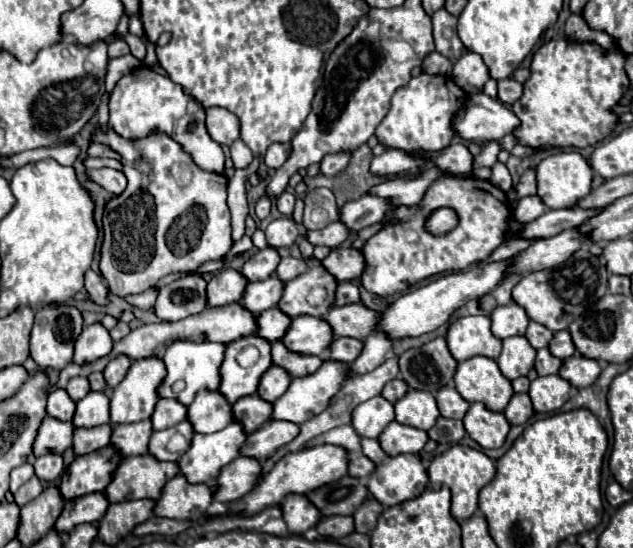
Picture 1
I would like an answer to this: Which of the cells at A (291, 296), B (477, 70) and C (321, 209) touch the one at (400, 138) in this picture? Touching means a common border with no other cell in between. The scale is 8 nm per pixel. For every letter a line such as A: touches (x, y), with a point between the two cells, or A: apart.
A: apart
B: touches (458, 86)
C: apart

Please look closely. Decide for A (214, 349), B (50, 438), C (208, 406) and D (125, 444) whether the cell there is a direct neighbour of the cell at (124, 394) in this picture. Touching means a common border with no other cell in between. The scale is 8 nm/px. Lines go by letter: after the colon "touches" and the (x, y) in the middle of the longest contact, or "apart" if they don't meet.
A: touches (164, 377)
B: apart
C: apart
D: touches (132, 422)

